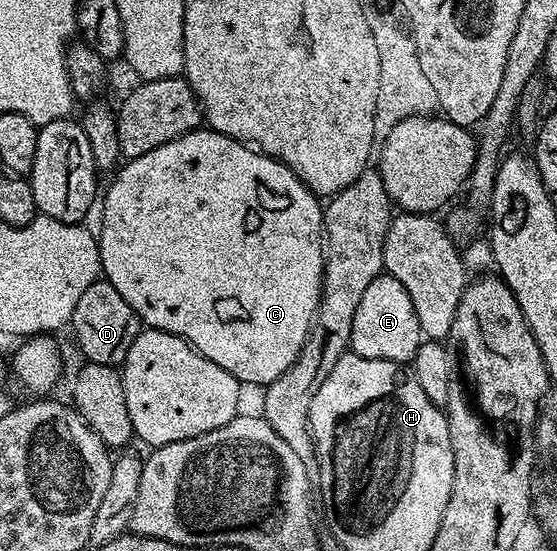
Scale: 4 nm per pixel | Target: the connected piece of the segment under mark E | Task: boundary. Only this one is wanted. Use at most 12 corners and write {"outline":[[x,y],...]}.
{"outline":[[381,274],[354,310],[351,351],[405,366],[422,343],[414,304]]}

